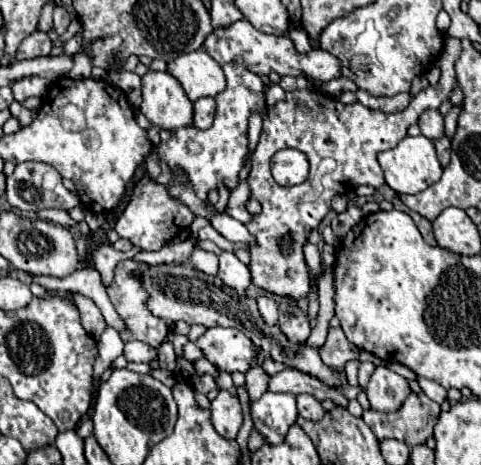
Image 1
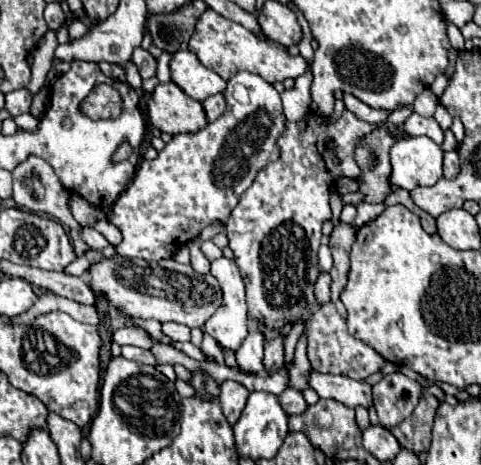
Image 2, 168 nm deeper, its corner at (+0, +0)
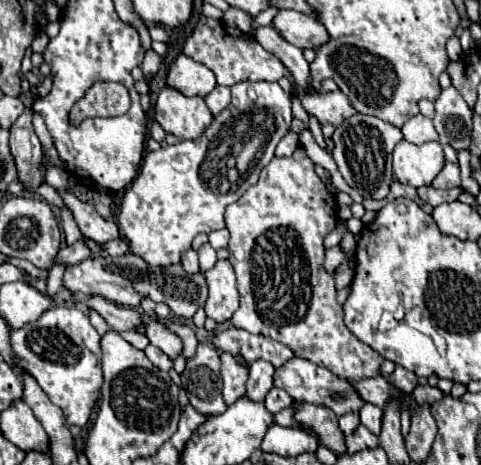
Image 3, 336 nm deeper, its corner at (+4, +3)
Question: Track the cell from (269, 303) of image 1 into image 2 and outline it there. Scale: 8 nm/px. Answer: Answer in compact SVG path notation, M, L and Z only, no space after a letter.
M253 332L245 338L241 348L235 352L235 358L237 358L237 364L241 366L241 370L245 370L245 372L263 370L263 364L261 364L263 344L265 344L263 332Z

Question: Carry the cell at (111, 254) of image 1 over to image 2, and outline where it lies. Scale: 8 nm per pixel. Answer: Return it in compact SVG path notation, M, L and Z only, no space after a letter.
M133 320L133 322L135 322L135 326L147 328L147 330L151 332L151 336L153 336L159 344L173 344L173 340L167 338L167 336L161 332L161 324L159 324L159 322L155 322L155 320Z

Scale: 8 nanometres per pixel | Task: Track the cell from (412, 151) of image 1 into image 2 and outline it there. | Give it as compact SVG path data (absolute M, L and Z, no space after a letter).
M427 136L405 138L391 148L391 184L415 190L417 186L433 186L443 176L443 150Z

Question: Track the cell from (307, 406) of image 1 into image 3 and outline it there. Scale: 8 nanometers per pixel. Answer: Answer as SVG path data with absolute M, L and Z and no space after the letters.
M273 387L273 389L267 393L267 397L265 397L265 407L267 407L267 411L271 411L273 415L279 413L279 411L283 411L283 409L287 409L287 407L291 407L291 405L293 405L293 399L285 393L285 389Z

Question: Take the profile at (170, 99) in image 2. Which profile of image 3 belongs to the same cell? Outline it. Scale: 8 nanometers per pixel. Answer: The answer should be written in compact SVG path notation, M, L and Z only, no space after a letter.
M163 87L155 103L155 121L179 139L197 139L213 115L203 97L185 97L173 87Z

